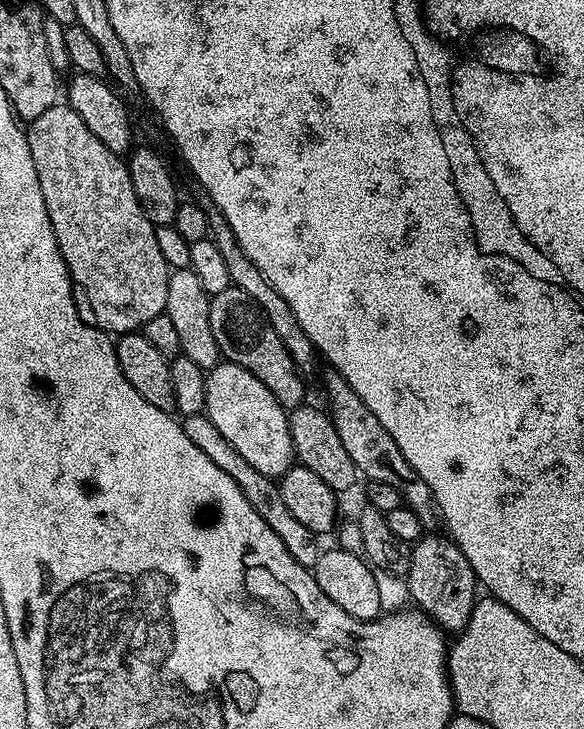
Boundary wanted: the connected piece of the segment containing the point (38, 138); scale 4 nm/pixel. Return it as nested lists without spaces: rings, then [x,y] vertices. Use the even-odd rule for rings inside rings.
[[[64,102],[50,106],[50,110],[46,110],[46,114],[34,118],[27,125],[26,131],[30,142],[30,154],[34,157],[34,170],[38,170],[38,182],[42,186],[42,198],[46,198],[46,210],[50,214],[50,222],[54,226],[54,238],[58,242],[68,272],[72,275],[76,309],[80,312],[80,317],[95,324],[97,328],[104,329],[109,334],[123,334],[143,329],[144,324],[150,322],[150,318],[165,315],[164,307],[166,306],[170,269],[166,258],[162,258],[162,250],[158,250],[157,225],[150,222],[150,218],[142,210],[142,206],[134,194],[134,186],[130,182],[127,163],[117,153],[106,150],[106,146],[102,146],[102,142],[98,142],[98,138],[94,138],[94,134],[90,134],[90,126],[86,126],[86,122],[82,122],[80,115]]]

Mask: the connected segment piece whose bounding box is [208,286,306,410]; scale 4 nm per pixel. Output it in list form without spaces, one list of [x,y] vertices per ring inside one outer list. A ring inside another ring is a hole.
[[[229,286],[226,290],[222,290],[222,294],[211,297],[208,305],[210,306],[210,330],[214,330],[214,342],[218,342],[221,357],[229,364],[237,364],[250,370],[250,374],[254,374],[254,378],[258,378],[262,386],[266,386],[266,390],[270,390],[270,394],[274,394],[274,398],[278,398],[278,402],[286,410],[297,408],[299,404],[305,403],[305,377],[301,376],[294,366],[294,358],[286,354],[286,346],[282,346],[278,334],[274,334],[274,326],[270,326],[270,322],[264,316],[264,311],[257,306],[254,298],[250,298],[250,294],[242,290]]]

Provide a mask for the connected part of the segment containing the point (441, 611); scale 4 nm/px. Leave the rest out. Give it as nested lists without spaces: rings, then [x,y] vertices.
[[[425,534],[411,545],[410,551],[412,557],[410,558],[410,570],[407,574],[408,594],[411,603],[415,605],[419,611],[428,615],[429,619],[433,621],[445,633],[459,634],[464,631],[468,624],[468,619],[472,616],[472,606],[478,599],[478,581],[474,570],[470,566],[470,562],[466,558],[466,554],[462,554],[462,550],[455,542],[447,535],[432,536],[436,534]]]

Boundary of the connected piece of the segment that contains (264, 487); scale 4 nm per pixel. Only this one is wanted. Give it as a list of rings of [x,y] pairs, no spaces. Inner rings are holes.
[[[204,412],[183,417],[182,423],[186,430],[186,438],[190,438],[190,442],[194,442],[194,446],[198,446],[198,450],[202,450],[202,454],[206,454],[210,462],[215,462],[219,468],[226,470],[226,474],[230,474],[230,478],[234,478],[234,482],[238,482],[238,490],[246,494],[246,502],[250,502],[250,506],[254,506],[254,510],[262,514],[262,522],[266,522],[266,526],[270,526],[270,530],[274,530],[274,534],[282,538],[282,546],[290,550],[294,560],[303,568],[315,569],[322,544],[316,541],[319,540],[317,533],[306,530],[306,526],[302,526],[302,522],[298,522],[298,518],[290,514],[286,502],[282,502],[279,483],[273,477],[264,476],[258,470],[254,470],[254,466],[250,466],[250,462],[246,462],[246,458],[242,458],[242,454],[238,454],[238,450],[234,450],[234,446],[230,446],[230,442],[226,442],[222,434],[218,434],[218,426],[214,426],[214,422],[210,422],[210,418]]]

